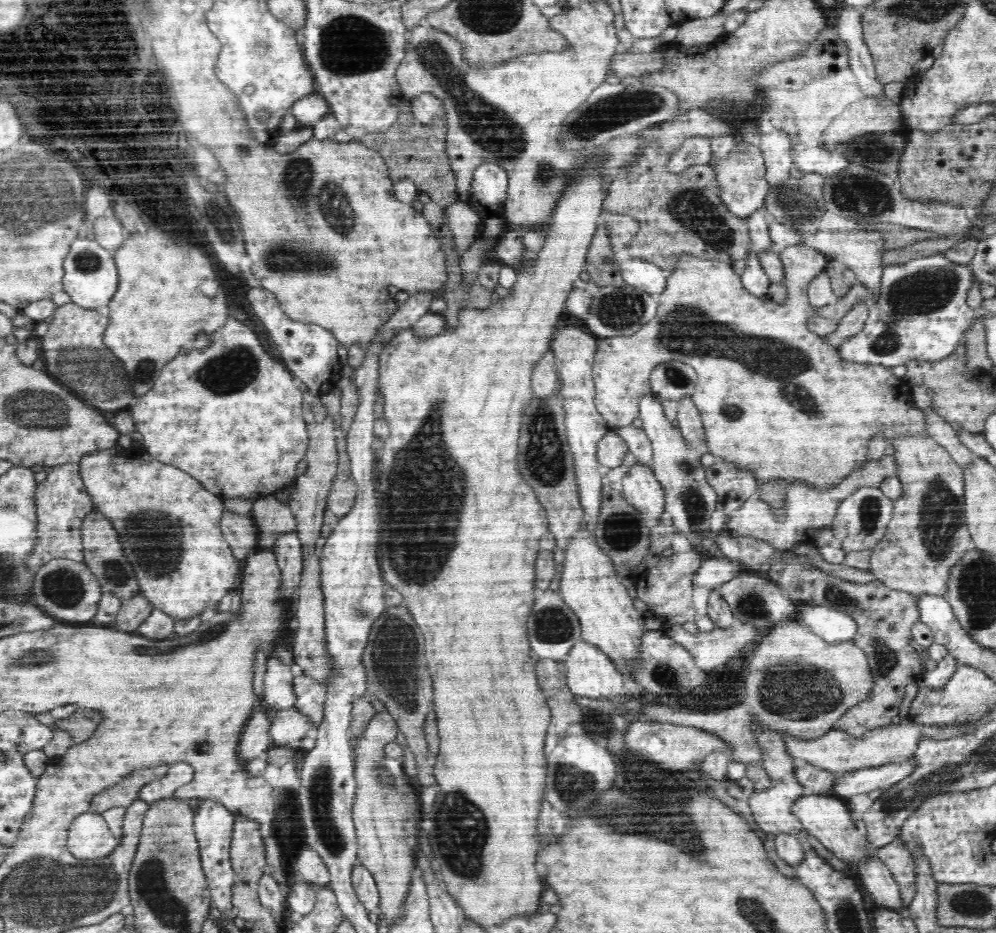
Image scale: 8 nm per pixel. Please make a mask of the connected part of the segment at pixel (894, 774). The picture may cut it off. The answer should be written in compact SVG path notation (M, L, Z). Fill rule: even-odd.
M910 757L901 763L861 768L844 774L833 773L837 777L833 786L834 795L853 798L856 794L869 794L873 790L884 790L895 785L917 768L917 761Z

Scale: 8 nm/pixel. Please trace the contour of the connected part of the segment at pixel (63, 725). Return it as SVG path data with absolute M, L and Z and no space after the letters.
M77 707L69 717L57 719L55 724L59 730L68 731L74 744L86 742L93 734L98 724L104 720L104 716L90 708Z

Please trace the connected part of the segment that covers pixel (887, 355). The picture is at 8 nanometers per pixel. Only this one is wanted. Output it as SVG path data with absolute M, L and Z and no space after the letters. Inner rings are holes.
M943 253L884 266L878 300L869 305L868 318L863 327L836 346L837 355L850 363L886 367L905 365L910 359L939 361L950 356L968 330L968 325L977 318L977 313L967 303L968 290L975 282L972 273L969 265L956 264Z

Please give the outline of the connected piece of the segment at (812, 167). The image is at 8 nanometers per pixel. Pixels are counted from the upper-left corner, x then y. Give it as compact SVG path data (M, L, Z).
M794 146L793 166L804 170L803 173L818 172L824 178L845 169L849 160L839 150L818 147Z

